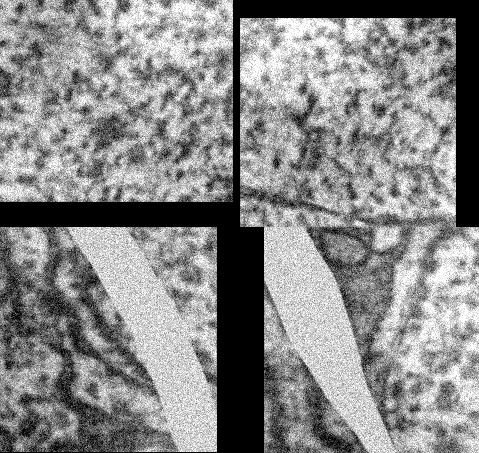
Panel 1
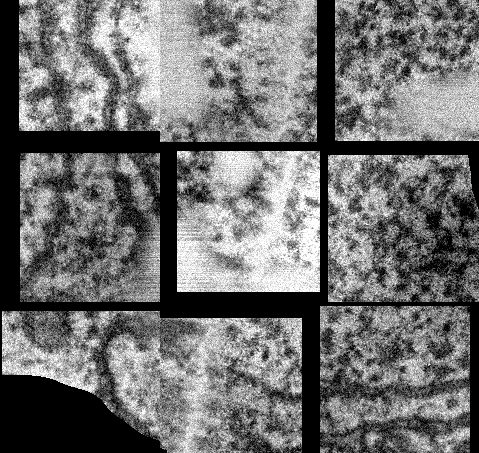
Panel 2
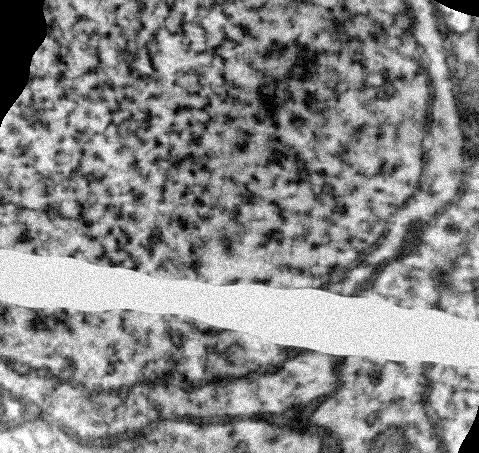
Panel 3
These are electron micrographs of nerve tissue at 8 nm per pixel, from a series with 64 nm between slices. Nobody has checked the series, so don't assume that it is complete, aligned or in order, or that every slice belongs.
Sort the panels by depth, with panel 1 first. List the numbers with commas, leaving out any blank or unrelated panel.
1, 2, 3

